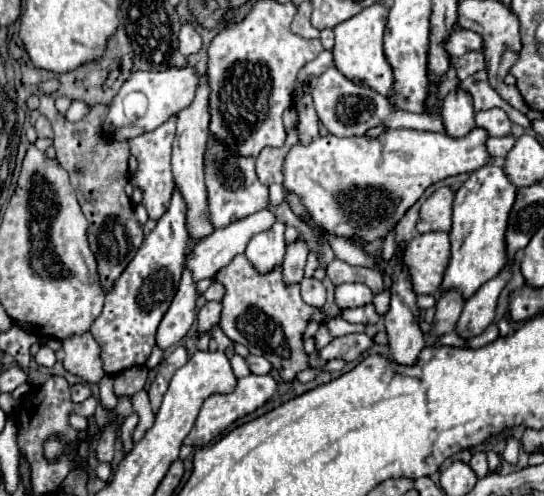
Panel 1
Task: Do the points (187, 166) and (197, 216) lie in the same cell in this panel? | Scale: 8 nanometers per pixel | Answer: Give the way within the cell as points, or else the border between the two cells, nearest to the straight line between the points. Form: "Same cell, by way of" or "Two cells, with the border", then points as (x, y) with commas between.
Same cell, by way of (196, 191)

